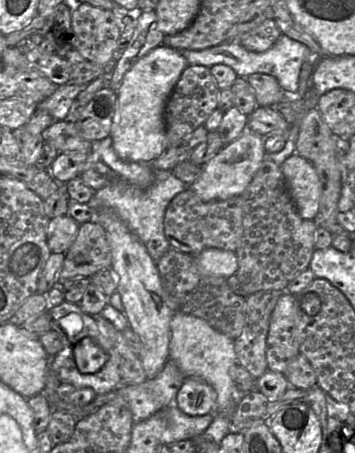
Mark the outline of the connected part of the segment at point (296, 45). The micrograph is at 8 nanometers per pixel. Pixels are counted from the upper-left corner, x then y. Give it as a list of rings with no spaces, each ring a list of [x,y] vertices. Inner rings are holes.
[[[281,35],[276,43],[265,52],[256,53],[245,49],[238,41],[224,42],[201,50],[181,50],[189,65],[212,67],[224,64],[231,67],[238,77],[247,78],[255,73],[268,74],[275,77],[286,94],[296,94],[299,86],[299,75],[304,62],[312,60],[314,54],[303,43],[286,35]]]

